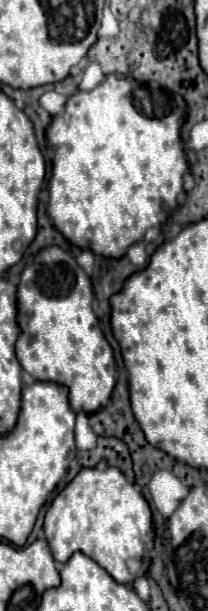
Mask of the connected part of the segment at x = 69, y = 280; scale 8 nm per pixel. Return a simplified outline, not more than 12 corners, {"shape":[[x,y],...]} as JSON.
{"shape":[[58,246],[20,276],[16,356],[104,408],[116,362],[92,282]]}

